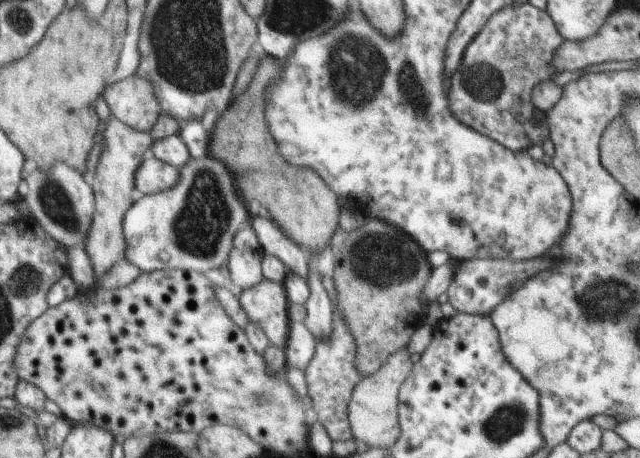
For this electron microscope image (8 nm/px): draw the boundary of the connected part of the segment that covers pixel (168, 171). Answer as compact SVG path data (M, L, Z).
M150 152L138 171L137 188L146 195L152 195L173 188L180 176L180 168Z

